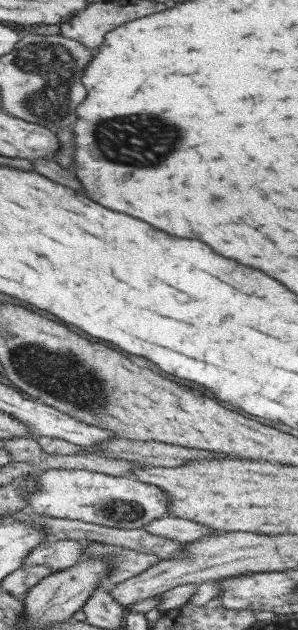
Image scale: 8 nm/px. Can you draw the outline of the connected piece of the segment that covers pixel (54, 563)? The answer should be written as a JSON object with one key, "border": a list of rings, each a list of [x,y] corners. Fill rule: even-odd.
{"border":[[[46,540],[25,554],[22,565],[47,565],[51,573],[73,566],[83,558],[85,543],[74,540]]]}

